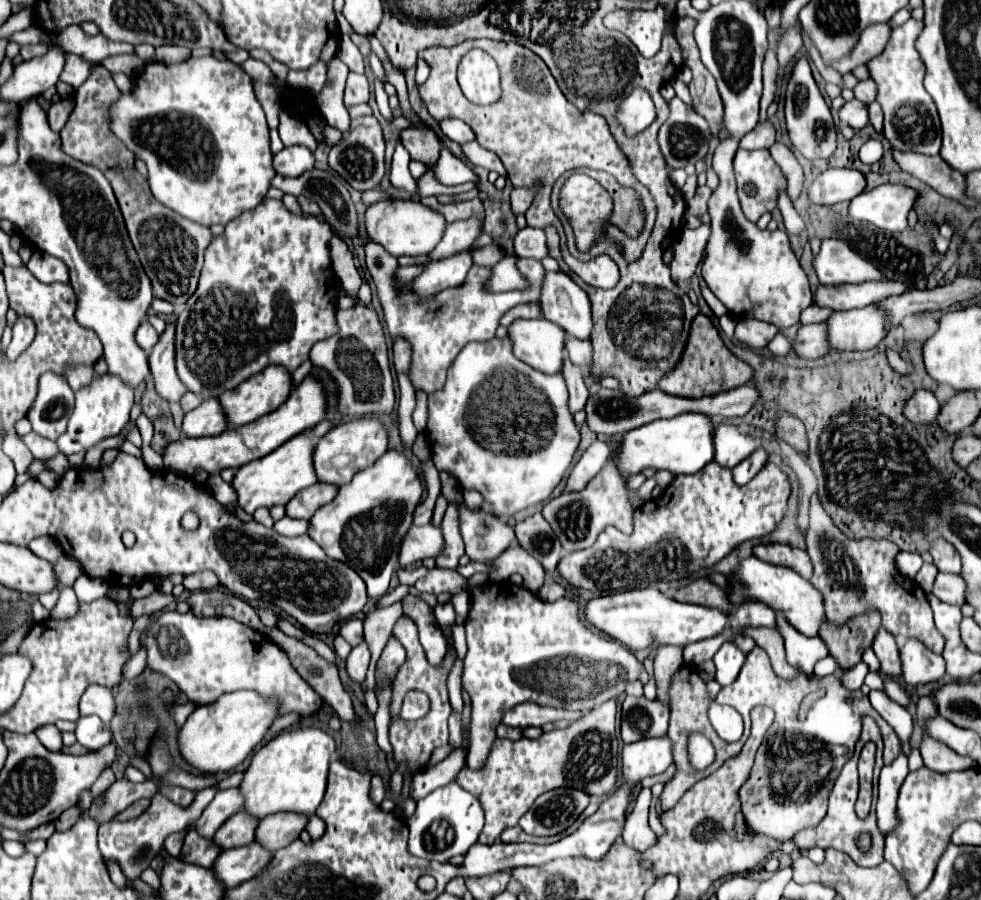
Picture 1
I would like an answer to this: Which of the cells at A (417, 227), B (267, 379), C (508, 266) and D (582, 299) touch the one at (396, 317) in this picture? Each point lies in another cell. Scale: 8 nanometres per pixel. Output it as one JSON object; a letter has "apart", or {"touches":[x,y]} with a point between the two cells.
{"A":{"touches":[383,246]},"B":"apart","C":{"touches":[489,280]},"D":{"touches":[542,286]}}

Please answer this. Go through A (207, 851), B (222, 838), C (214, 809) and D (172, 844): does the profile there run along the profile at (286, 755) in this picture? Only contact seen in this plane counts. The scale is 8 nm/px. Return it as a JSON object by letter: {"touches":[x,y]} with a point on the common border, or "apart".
{"A":"apart","B":{"touches":[252,813]},"C":{"touches":[243,796]},"D":"apart"}

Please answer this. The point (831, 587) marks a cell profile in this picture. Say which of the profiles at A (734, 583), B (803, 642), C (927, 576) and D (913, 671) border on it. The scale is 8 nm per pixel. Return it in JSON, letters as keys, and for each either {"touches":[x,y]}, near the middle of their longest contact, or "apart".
{"A":{"touches":[824,605]},"B":"apart","C":{"touches":[920,586]},"D":{"touches":[923,644]}}

